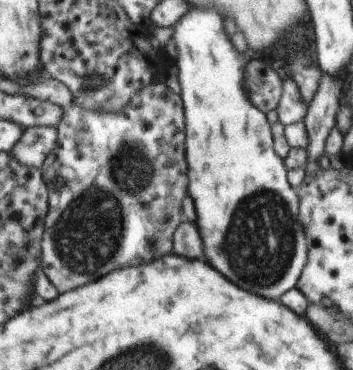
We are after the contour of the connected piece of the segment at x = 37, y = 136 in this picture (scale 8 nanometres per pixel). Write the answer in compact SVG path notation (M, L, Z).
M33 126L23 129L22 138L16 142L11 155L28 168L41 169L57 139L57 127Z

